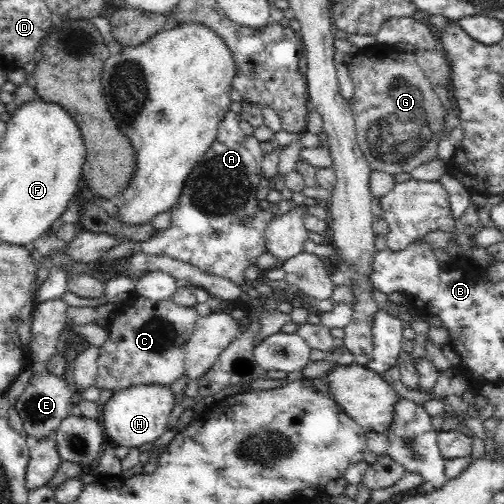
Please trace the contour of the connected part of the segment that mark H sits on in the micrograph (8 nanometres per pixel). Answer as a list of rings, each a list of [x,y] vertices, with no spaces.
[[[134,384],[130,388],[116,391],[102,407],[100,422],[106,437],[109,441],[114,440],[129,448],[150,447],[166,431],[175,400],[171,384]]]

